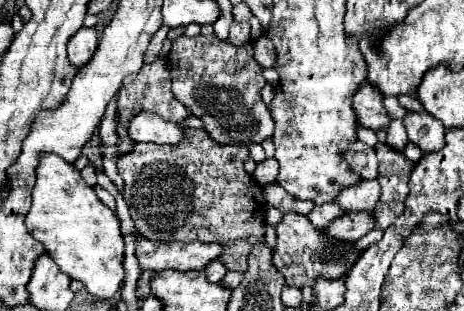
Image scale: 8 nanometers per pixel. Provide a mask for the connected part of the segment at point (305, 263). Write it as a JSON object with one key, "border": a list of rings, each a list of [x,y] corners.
{"border":[[[286,213],[282,221],[276,225],[276,253],[272,257],[276,269],[286,277],[286,285],[290,287],[314,287],[316,279],[346,279],[358,257],[362,255],[360,249],[354,247],[350,241],[338,241],[326,237],[320,229],[316,229],[308,217],[300,217],[296,213]]]}

